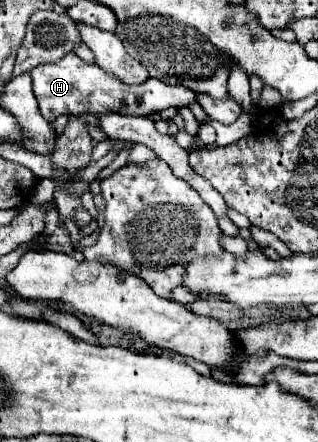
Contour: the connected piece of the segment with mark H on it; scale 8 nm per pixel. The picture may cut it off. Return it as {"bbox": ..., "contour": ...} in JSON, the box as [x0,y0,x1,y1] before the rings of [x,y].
{"bbox":[31,52,195,122],"contour":[[[73,52],[61,58],[59,62],[39,64],[31,70],[33,94],[39,102],[39,110],[47,122],[55,122],[61,114],[103,114],[103,112],[119,112],[129,116],[147,116],[151,112],[161,112],[165,108],[177,106],[183,108],[195,100],[195,92],[185,86],[171,86],[167,82],[159,82],[157,78],[149,78],[145,84],[125,84],[115,78],[115,74],[107,74],[97,64],[87,64]]]}

